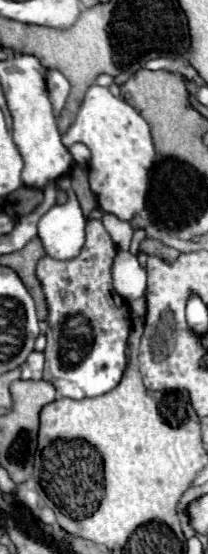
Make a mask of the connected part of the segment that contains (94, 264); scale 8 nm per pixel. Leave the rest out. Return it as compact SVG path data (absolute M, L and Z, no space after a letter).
M88 220L86 222L86 242L82 246L82 252L72 260L54 260L50 256L44 256L38 262L36 274L42 284L46 304L48 304L48 346L44 350L46 354L46 366L44 366L44 380L48 380L56 392L58 398L94 398L110 392L122 378L124 366L126 366L126 340L132 328L132 318L128 304L124 298L120 298L112 288L112 276L110 268L116 256L116 244L112 242L110 234L106 232L102 220Z

